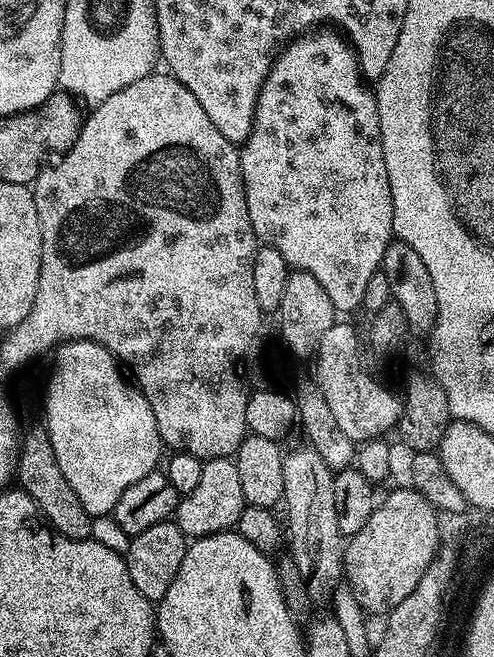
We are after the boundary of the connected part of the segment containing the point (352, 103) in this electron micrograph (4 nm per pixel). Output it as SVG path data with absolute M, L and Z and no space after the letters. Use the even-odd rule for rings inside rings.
M322 30L319 31L322 32L320 34L316 32L294 40L277 57L256 103L256 122L252 126L252 133L239 149L240 169L246 206L250 210L250 226L254 226L257 241L260 244L274 246L274 250L278 250L278 254L282 254L282 258L286 258L288 265L295 271L314 274L322 290L330 294L330 302L336 307L337 313L356 311L359 313L364 307L366 286L369 285L370 278L374 278L374 274L381 271L388 245L394 240L392 231L394 206L390 198L390 178L386 178L386 158L382 154L382 130L373 89L362 82L360 64L356 60L351 44L343 35L328 31L332 30Z

